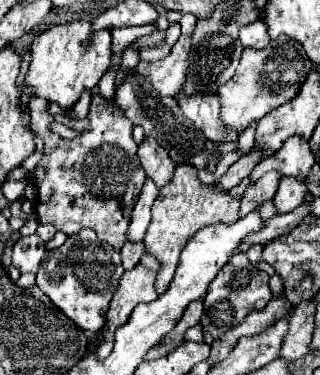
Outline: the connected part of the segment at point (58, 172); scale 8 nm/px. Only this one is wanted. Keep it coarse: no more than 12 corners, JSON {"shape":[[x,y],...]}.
{"shape":[[96,93],[74,139],[50,129],[28,173],[34,211],[66,235],[90,227],[120,251],[146,179],[132,123]]}

